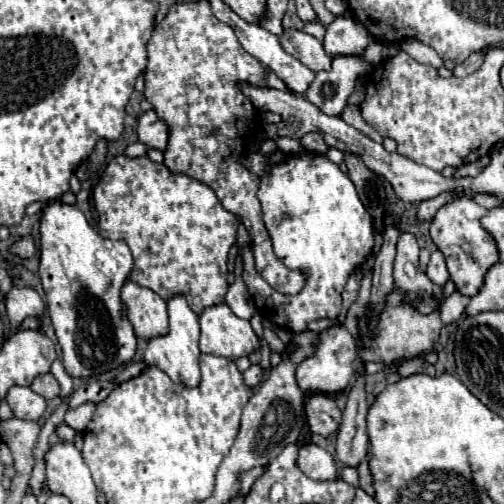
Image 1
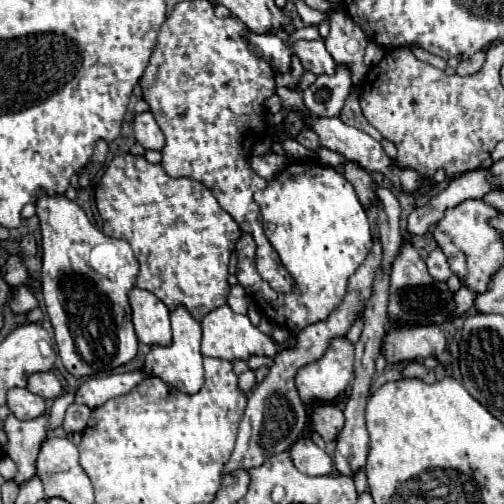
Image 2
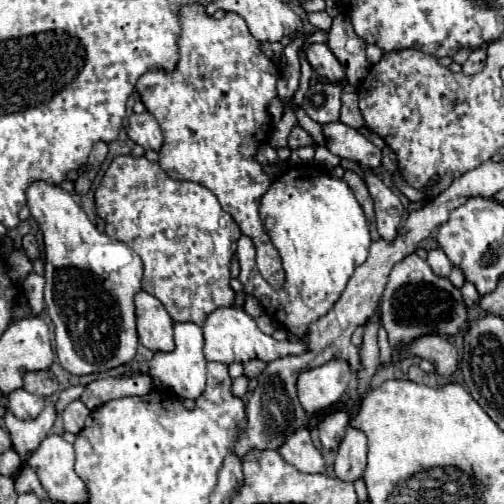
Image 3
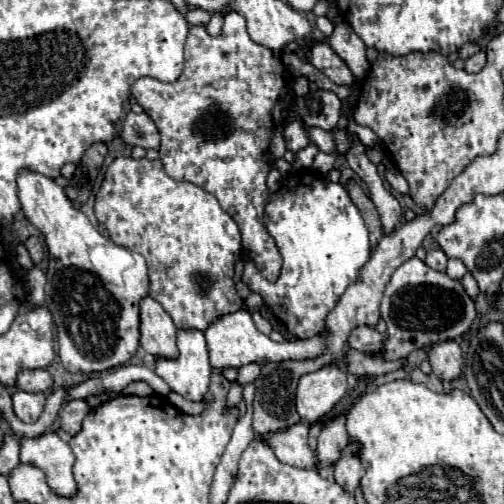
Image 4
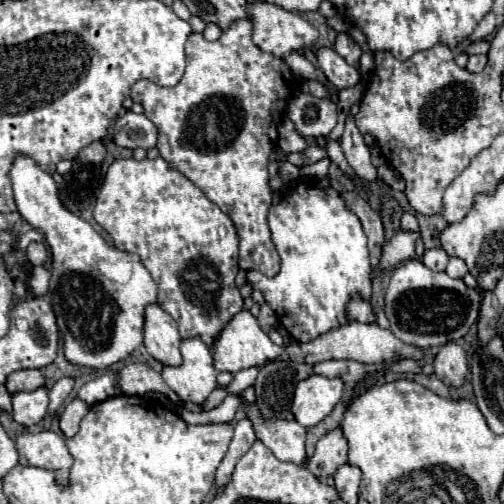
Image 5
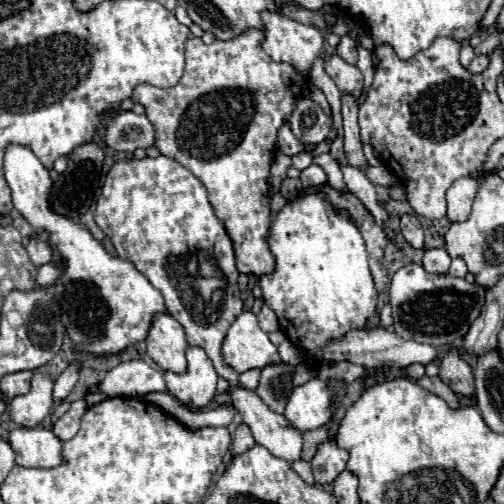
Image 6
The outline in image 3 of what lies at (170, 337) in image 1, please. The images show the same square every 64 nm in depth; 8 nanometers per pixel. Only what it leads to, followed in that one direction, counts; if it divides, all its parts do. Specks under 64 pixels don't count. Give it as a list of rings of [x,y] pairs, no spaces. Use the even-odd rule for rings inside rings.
[[[174,322],[174,342],[176,342],[176,348],[172,352],[154,352],[148,374],[150,378],[160,380],[176,396],[194,400],[196,396],[202,394],[206,386],[206,358],[202,354],[202,348],[204,348],[202,328],[196,326],[194,322]]]

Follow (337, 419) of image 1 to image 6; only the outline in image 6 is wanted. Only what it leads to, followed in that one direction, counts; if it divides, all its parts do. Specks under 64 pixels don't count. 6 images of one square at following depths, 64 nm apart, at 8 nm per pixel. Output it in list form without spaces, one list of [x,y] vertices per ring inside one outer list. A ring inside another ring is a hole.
[[[326,440],[318,446],[316,456],[312,458],[312,474],[314,482],[330,484],[348,462],[348,452],[336,444],[336,440]]]

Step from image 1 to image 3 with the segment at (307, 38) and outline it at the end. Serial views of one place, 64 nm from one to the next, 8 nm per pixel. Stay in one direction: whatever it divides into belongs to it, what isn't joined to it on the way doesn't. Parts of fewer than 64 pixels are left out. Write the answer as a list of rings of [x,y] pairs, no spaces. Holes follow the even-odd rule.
[[[310,44],[306,48],[306,60],[310,62],[312,70],[328,80],[344,80],[344,68],[330,52],[326,44]]]

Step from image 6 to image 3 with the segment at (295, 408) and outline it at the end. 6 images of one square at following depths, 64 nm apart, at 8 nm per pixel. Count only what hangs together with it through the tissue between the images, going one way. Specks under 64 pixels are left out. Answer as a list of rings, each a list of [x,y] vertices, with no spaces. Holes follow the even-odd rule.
[[[332,358],[318,368],[304,370],[298,376],[298,398],[302,408],[308,414],[316,414],[330,408],[348,388],[350,376],[350,364],[338,358]]]

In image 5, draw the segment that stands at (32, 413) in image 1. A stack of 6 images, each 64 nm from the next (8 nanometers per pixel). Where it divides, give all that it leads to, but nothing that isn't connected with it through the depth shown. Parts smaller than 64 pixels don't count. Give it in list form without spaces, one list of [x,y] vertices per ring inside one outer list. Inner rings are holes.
[[[38,388],[32,392],[16,392],[12,394],[12,404],[14,404],[12,418],[26,428],[34,428],[46,416],[48,390]]]

